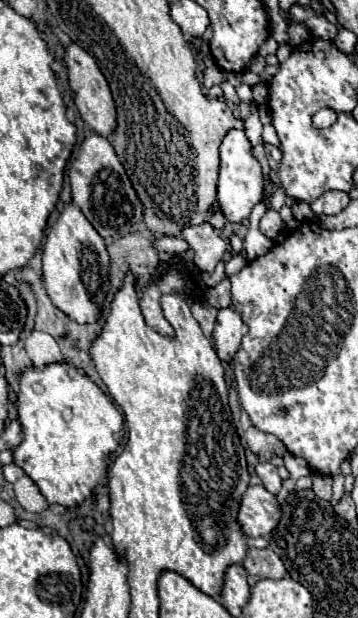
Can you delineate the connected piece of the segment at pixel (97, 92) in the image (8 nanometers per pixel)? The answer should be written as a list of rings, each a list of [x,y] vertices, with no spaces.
[[[71,44],[65,50],[65,62],[69,68],[69,84],[75,92],[75,104],[81,112],[81,118],[91,126],[91,130],[95,134],[109,138],[113,134],[113,128],[117,128],[117,110],[115,110],[115,102],[113,102],[113,96],[111,96],[105,76],[101,74],[95,60],[77,44]]]

